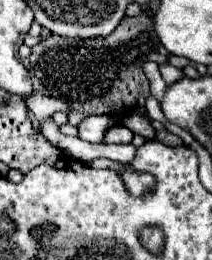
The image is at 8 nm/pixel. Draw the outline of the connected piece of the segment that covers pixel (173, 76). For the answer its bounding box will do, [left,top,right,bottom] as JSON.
[160,64,184,86]

